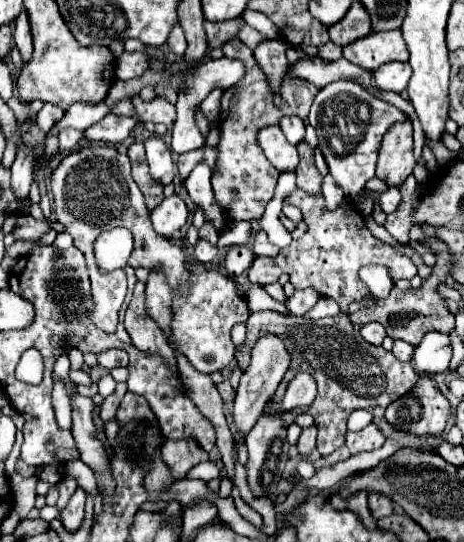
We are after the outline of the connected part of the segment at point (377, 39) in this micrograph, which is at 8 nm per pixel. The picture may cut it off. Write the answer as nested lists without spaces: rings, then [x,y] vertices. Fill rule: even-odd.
[[[380,31],[380,33],[370,33],[368,37],[362,37],[344,49],[344,57],[360,65],[364,69],[378,69],[384,63],[390,61],[408,61],[406,53],[406,43],[402,39],[400,31]]]

